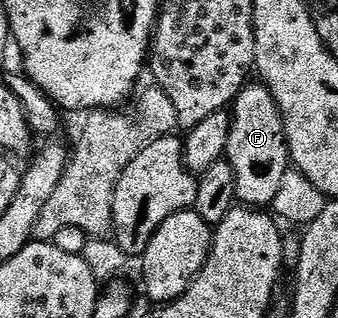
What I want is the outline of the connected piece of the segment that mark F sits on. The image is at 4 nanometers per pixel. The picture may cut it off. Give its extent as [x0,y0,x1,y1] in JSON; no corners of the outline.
[226,81,290,209]

